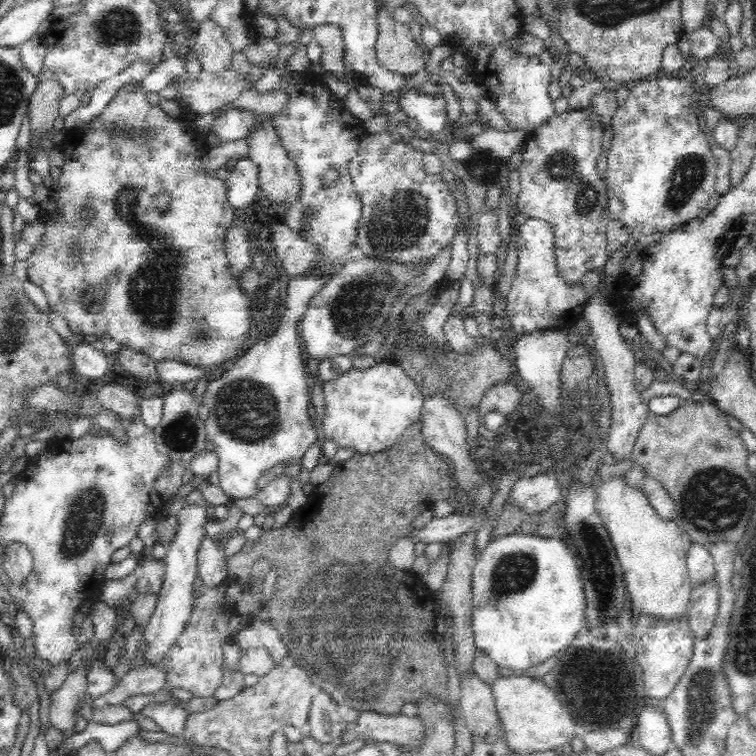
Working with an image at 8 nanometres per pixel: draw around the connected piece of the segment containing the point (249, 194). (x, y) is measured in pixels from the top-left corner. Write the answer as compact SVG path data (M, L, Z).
M250 158L238 160L236 168L232 170L230 178L226 180L228 186L228 204L238 212L252 206L260 192L260 170Z

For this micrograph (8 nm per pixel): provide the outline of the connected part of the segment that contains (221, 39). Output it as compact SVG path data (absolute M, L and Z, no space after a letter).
M210 18L198 24L198 36L192 46L192 52L202 64L202 72L216 74L232 68L234 50L222 34L222 30L216 24L212 24Z

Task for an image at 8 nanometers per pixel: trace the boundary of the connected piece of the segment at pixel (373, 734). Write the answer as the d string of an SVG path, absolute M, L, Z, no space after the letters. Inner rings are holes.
M362 712L358 722L350 726L342 736L340 744L354 740L378 740L390 742L402 748L418 748L424 738L424 724L414 716L388 716L380 712Z

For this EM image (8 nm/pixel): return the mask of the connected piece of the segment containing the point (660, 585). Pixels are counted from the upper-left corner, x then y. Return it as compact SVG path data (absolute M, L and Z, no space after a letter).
M624 476L606 478L596 482L596 512L600 514L612 546L616 550L620 568L624 572L624 588L630 598L630 610L638 610L640 614L658 618L658 620L680 620L684 614L688 616L690 596L692 596L692 582L688 576L688 550L694 544L688 534L676 524L676 520L664 520L656 510L650 506L648 496L644 494L642 486L630 486L624 482Z

